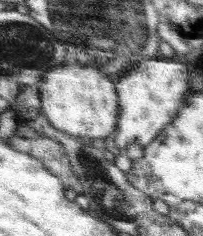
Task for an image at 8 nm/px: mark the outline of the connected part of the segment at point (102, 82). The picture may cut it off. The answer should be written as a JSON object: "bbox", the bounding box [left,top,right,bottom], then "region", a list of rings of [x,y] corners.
{"bbox":[39,65,119,138],"region":[[[63,65],[63,67],[53,67],[48,69],[40,79],[39,97],[41,103],[39,108],[41,113],[55,129],[63,131],[72,136],[87,138],[106,138],[115,133],[117,129],[117,117],[119,112],[119,99],[117,99],[117,89],[113,87],[115,81],[107,79],[101,75],[95,67],[83,67],[83,65]]]}

